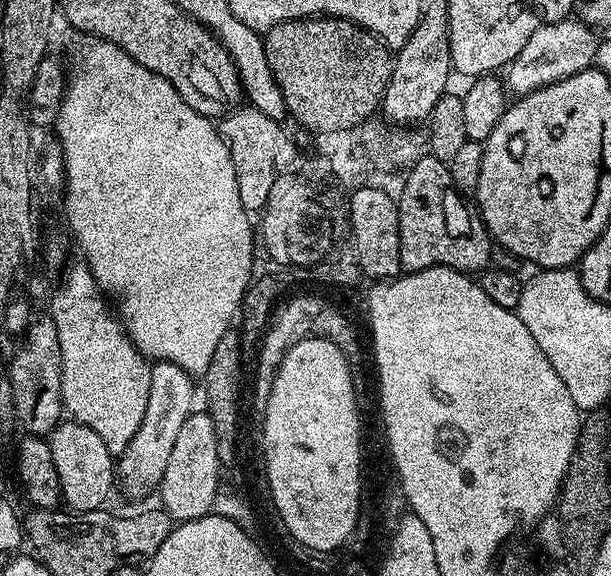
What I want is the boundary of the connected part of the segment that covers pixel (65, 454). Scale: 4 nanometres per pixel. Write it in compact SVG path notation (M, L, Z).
M63 421L51 432L49 442L53 465L57 465L57 477L61 481L63 503L75 513L100 510L111 495L111 487L113 491L117 483L117 463L105 441L85 425Z

